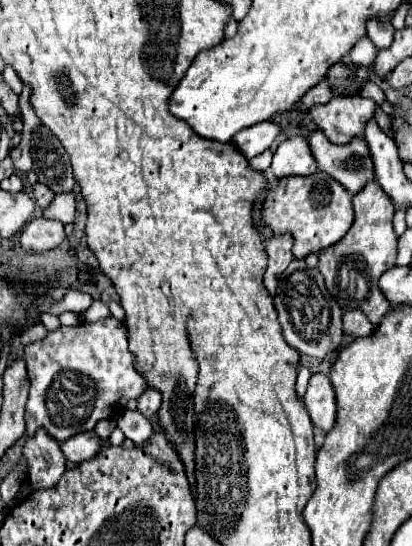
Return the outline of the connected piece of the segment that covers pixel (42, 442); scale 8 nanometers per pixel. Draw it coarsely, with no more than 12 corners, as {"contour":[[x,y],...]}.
{"contour":[[47,434],[27,438],[33,490],[55,488],[65,472],[59,442]]}

